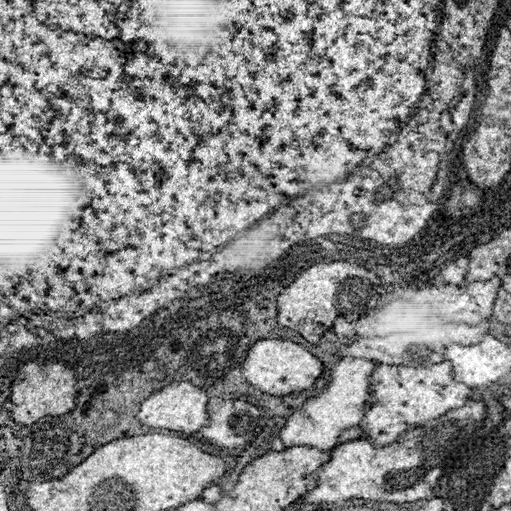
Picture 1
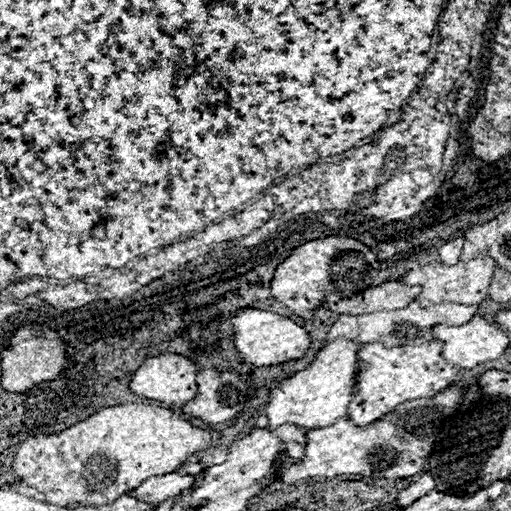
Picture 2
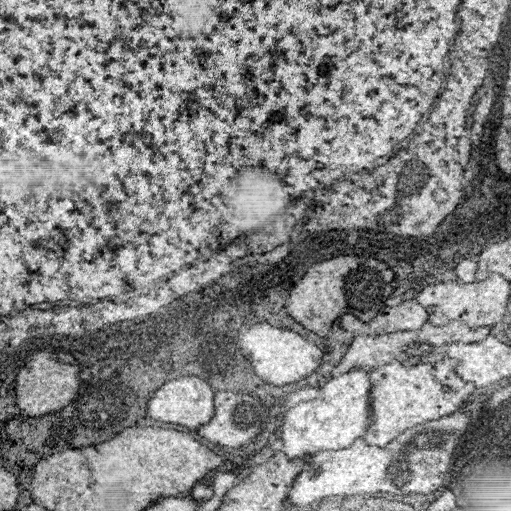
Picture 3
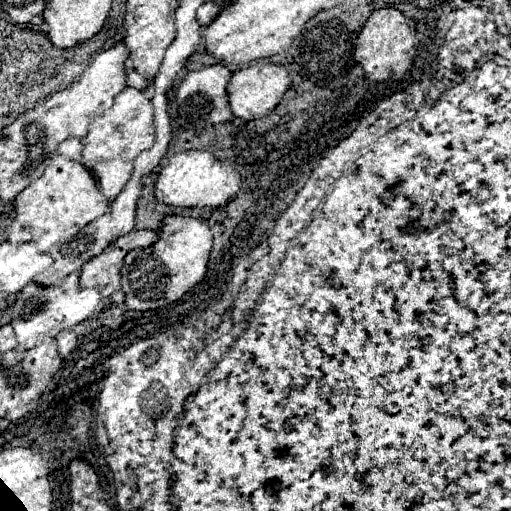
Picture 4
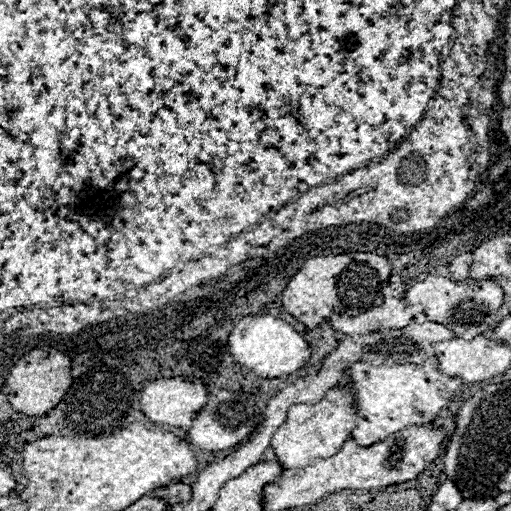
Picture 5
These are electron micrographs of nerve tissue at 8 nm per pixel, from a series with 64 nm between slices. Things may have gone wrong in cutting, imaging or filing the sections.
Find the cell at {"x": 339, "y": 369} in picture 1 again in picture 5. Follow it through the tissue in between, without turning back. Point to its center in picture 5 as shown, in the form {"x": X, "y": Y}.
{"x": 316, "y": 430}

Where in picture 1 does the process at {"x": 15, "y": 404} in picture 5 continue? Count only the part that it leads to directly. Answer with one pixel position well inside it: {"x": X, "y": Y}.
{"x": 42, "y": 388}

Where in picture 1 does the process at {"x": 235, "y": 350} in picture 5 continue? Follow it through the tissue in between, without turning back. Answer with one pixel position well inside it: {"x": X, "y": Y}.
{"x": 274, "y": 367}

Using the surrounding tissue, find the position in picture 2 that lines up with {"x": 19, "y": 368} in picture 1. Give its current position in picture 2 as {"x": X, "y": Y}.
{"x": 15, "y": 333}

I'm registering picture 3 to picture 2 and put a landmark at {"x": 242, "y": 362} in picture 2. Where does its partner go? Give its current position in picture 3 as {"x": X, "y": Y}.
{"x": 263, "y": 384}

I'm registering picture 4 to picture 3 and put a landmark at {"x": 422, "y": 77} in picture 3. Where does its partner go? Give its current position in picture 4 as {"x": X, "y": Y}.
{"x": 191, "y": 491}

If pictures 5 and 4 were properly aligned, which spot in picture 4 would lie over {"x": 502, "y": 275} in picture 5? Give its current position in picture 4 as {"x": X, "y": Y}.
{"x": 28, "y": 353}

